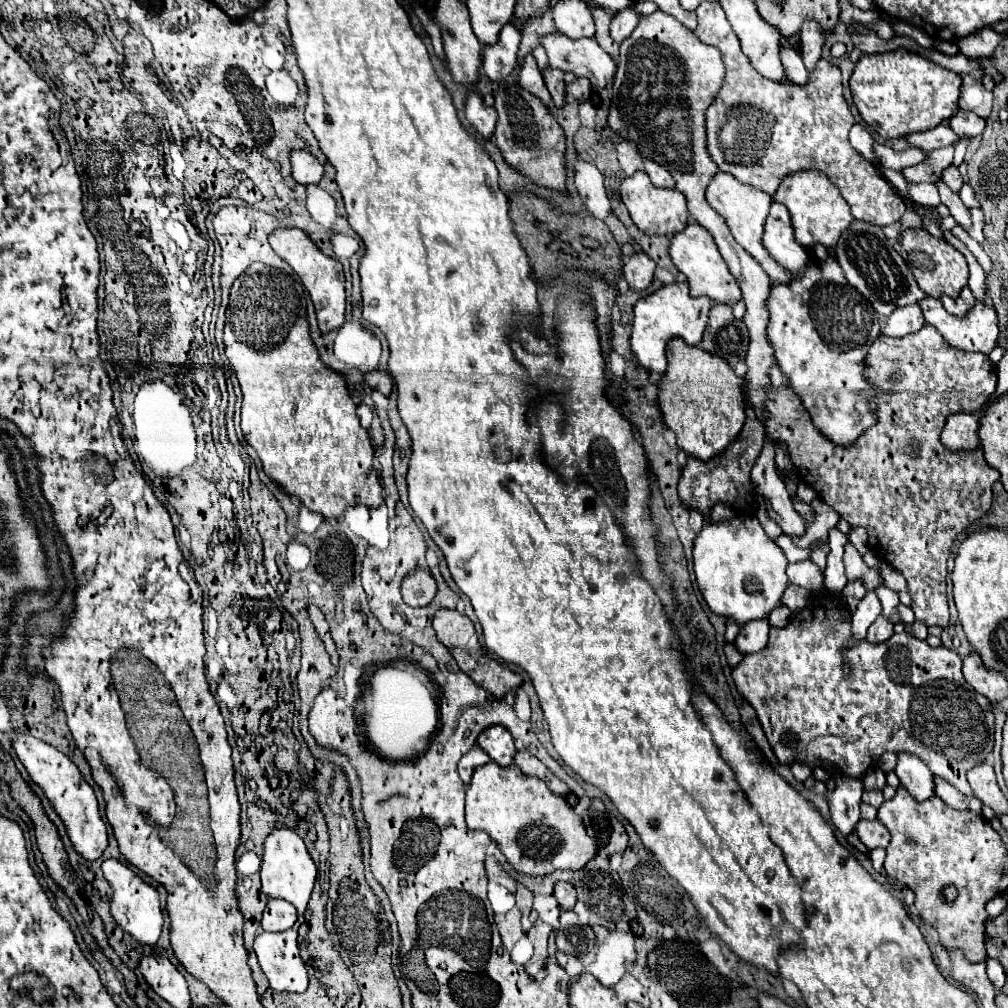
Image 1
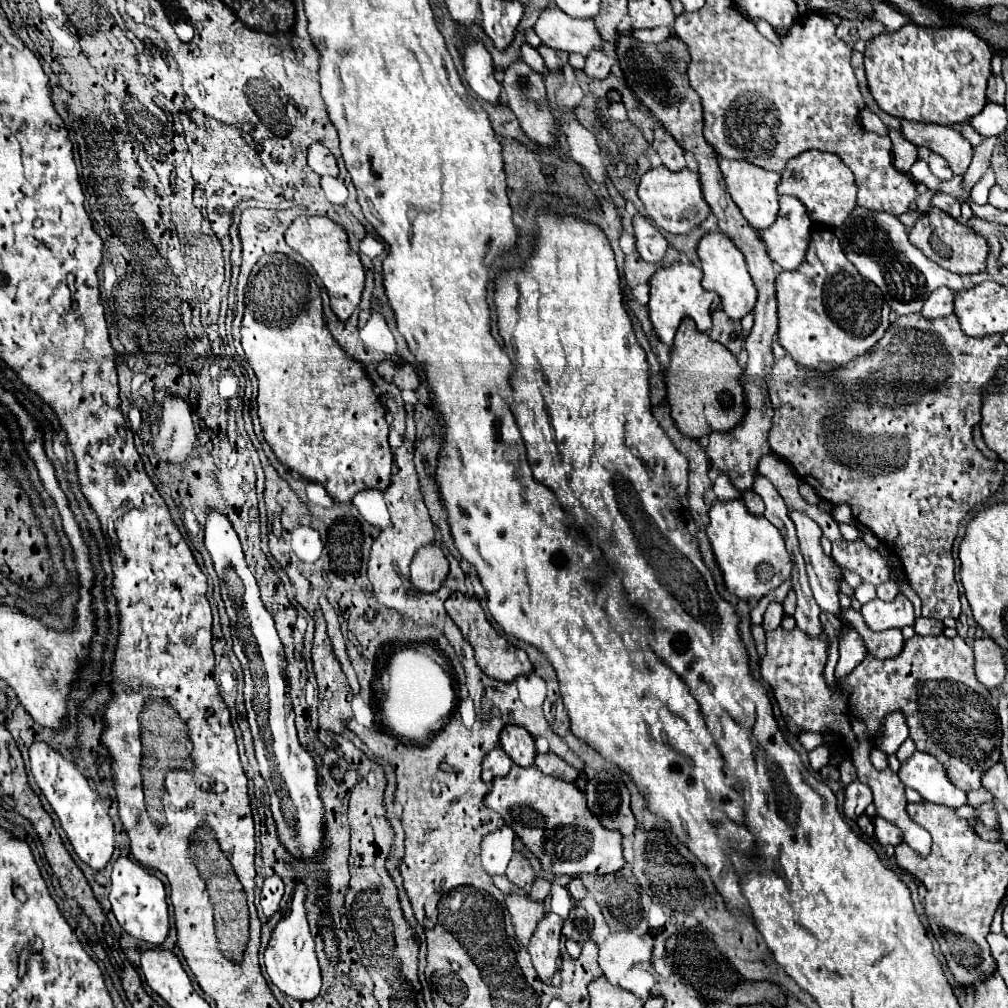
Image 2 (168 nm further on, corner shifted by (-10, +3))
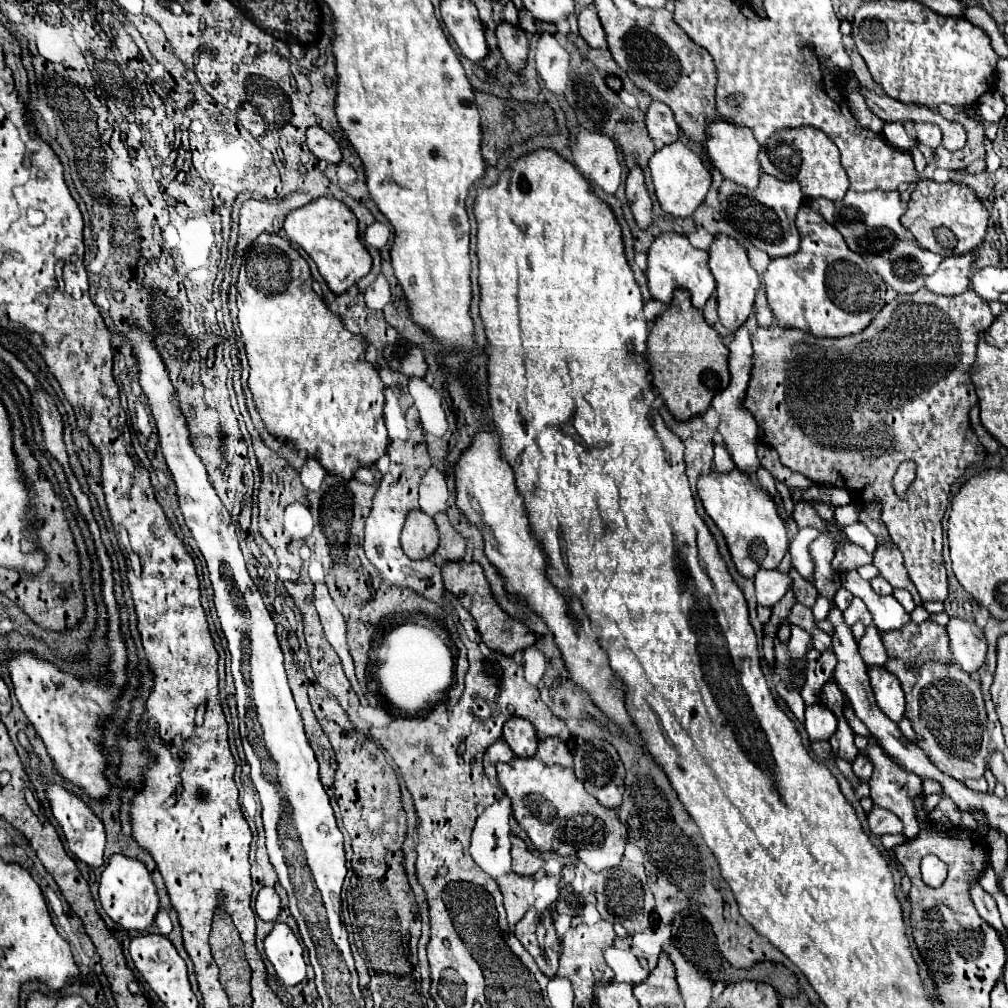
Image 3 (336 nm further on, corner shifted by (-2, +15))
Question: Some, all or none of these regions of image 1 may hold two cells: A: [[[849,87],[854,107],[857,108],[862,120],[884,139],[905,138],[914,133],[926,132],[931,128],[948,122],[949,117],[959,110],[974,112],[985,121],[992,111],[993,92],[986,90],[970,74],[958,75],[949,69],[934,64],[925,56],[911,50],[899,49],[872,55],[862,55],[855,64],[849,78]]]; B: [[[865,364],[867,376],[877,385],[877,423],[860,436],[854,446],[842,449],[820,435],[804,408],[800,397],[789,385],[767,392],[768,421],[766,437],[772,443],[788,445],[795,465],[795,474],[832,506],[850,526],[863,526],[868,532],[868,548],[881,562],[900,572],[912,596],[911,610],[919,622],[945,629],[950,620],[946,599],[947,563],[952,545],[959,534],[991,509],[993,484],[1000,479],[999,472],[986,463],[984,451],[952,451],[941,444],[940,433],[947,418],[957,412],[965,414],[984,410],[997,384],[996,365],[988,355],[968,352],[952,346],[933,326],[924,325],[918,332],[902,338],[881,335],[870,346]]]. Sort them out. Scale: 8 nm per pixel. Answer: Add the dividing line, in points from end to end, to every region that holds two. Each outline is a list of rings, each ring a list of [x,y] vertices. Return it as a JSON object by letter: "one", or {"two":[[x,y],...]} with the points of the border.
{"A":{"two":[[961,76],[959,95],[957,97],[959,108]]},"B":"one"}

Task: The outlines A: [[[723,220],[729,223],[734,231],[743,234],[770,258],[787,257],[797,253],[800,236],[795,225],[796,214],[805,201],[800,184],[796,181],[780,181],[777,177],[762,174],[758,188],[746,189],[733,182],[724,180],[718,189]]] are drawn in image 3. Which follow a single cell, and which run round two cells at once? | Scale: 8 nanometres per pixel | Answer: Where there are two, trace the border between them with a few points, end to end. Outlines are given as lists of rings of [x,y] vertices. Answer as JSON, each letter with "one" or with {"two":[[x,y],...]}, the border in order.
{"A":"one"}

